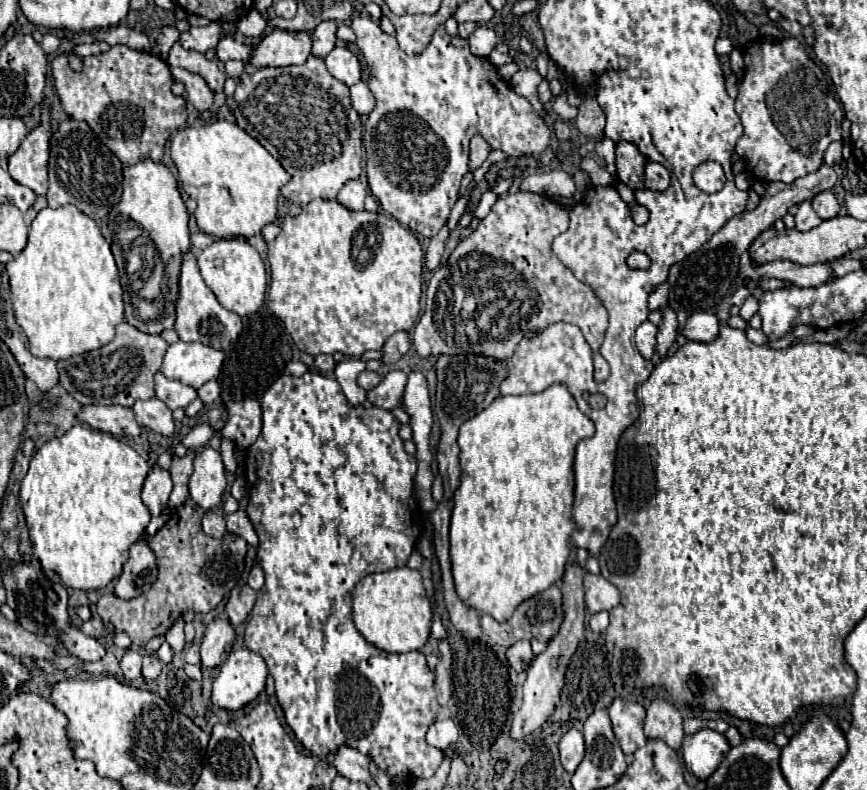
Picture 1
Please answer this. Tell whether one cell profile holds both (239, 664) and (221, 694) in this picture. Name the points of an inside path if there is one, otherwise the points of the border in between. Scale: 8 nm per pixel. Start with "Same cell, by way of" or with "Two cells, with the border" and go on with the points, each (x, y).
Same cell, by way of (225, 684)

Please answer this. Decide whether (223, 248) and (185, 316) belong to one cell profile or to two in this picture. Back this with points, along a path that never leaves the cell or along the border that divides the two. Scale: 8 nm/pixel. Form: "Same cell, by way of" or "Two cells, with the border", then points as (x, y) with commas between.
Two cells, with the border (196, 253), (202, 279), (210, 287), (220, 305), (228, 309), (228, 311), (237, 313), (245, 320)

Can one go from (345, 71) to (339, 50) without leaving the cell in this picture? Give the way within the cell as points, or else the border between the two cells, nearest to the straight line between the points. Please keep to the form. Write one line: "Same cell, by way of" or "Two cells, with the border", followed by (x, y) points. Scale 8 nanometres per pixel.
Same cell, by way of (340, 61)

